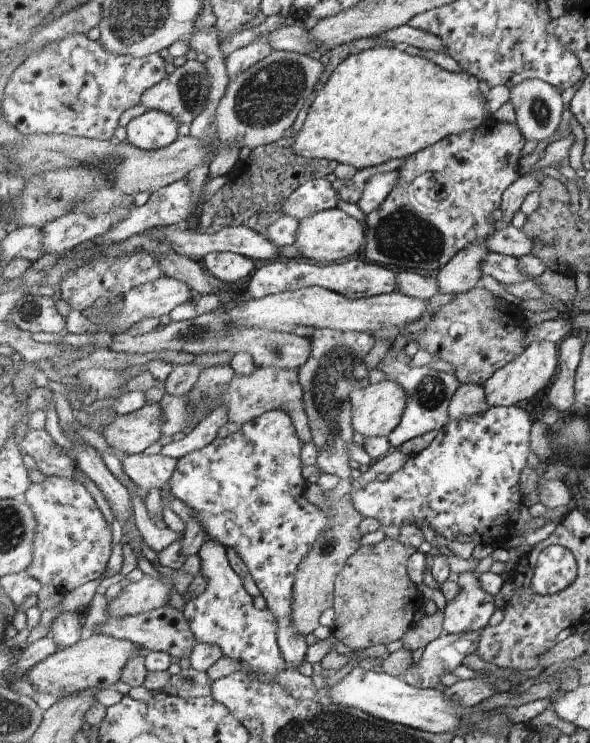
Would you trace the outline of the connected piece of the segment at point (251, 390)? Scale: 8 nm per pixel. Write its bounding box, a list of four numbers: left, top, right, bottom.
[215,367,314,442]

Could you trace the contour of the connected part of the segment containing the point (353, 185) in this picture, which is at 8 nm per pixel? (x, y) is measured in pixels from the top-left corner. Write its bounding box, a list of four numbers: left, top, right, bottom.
[338,159,405,205]

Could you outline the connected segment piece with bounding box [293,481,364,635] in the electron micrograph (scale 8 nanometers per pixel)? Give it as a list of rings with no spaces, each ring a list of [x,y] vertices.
[[[314,482],[308,483],[307,498],[314,505],[317,505],[329,516],[330,524],[318,536],[317,542],[310,555],[301,564],[295,575],[293,587],[293,624],[299,634],[313,634],[319,628],[319,618],[327,608],[334,608],[335,585],[339,573],[346,566],[347,560],[361,548],[359,540],[362,534],[362,522],[364,516],[355,508],[355,502],[351,493],[341,498],[328,498],[327,491],[322,492],[321,488]]]

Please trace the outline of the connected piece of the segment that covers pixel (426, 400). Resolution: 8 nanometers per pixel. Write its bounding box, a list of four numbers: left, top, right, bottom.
[376,349,462,448]

